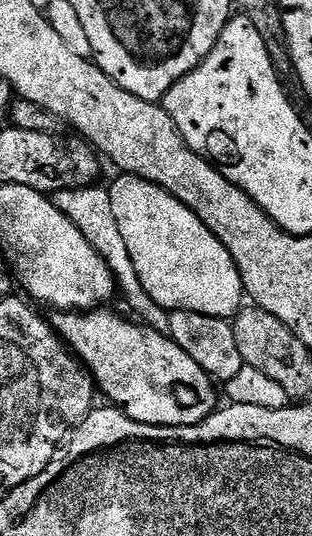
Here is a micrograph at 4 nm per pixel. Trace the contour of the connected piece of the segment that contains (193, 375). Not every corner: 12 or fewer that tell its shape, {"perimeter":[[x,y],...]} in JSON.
{"perimeter":[[110,309],[52,326],[132,421],[187,427],[215,380],[167,336]]}

